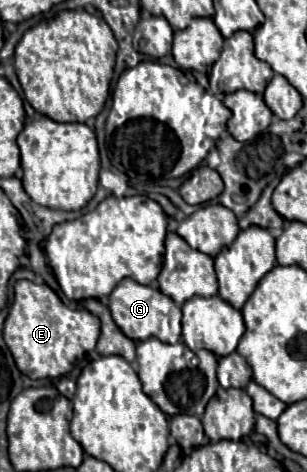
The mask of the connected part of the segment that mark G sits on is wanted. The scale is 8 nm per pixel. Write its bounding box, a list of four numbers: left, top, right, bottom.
[109,278,181,344]

